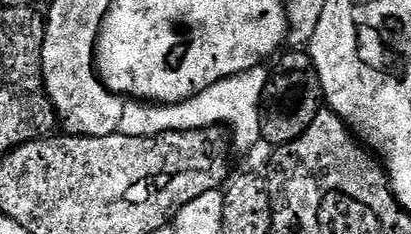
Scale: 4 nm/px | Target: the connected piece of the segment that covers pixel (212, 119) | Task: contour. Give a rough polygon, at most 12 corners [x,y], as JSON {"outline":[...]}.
{"outline":[[261,66],[174,104],[161,128],[230,124],[241,148],[262,143]]}

